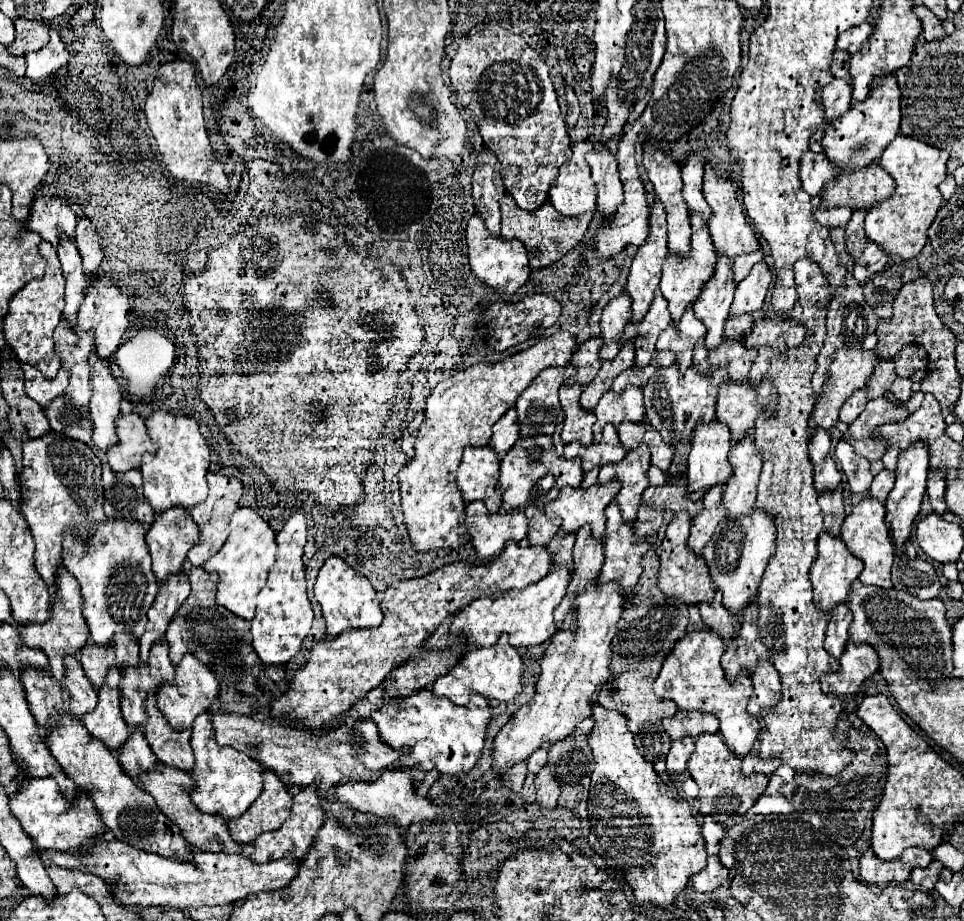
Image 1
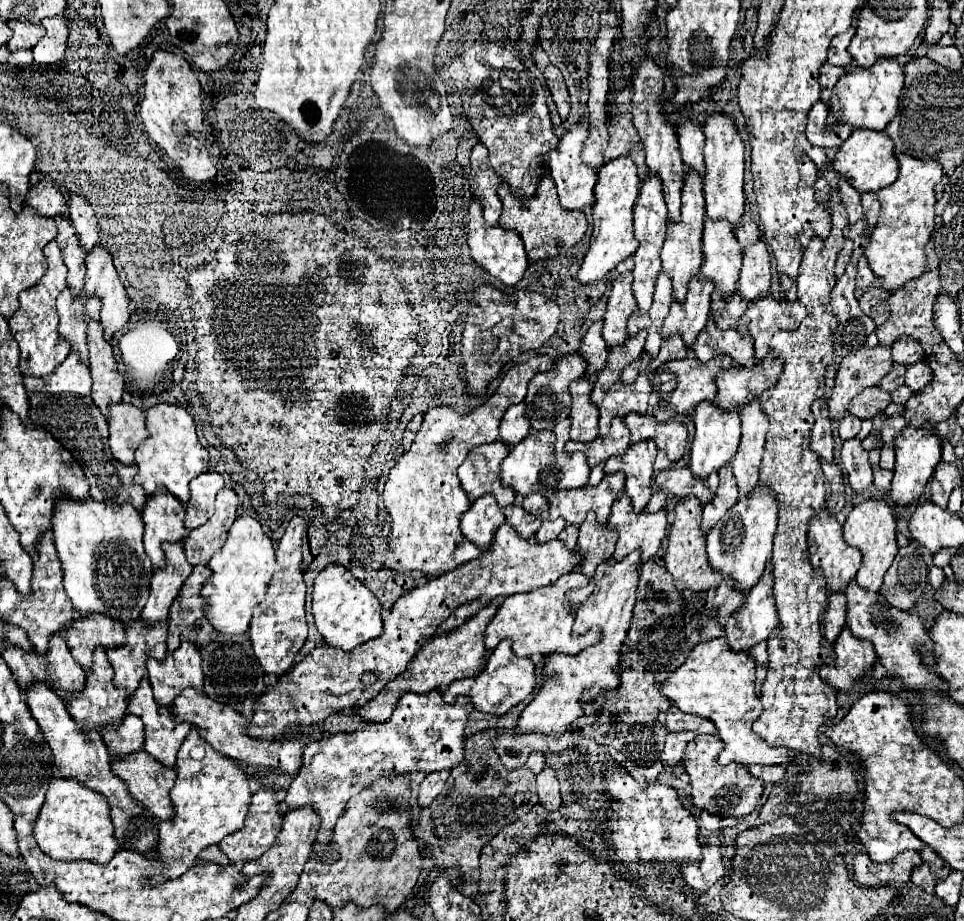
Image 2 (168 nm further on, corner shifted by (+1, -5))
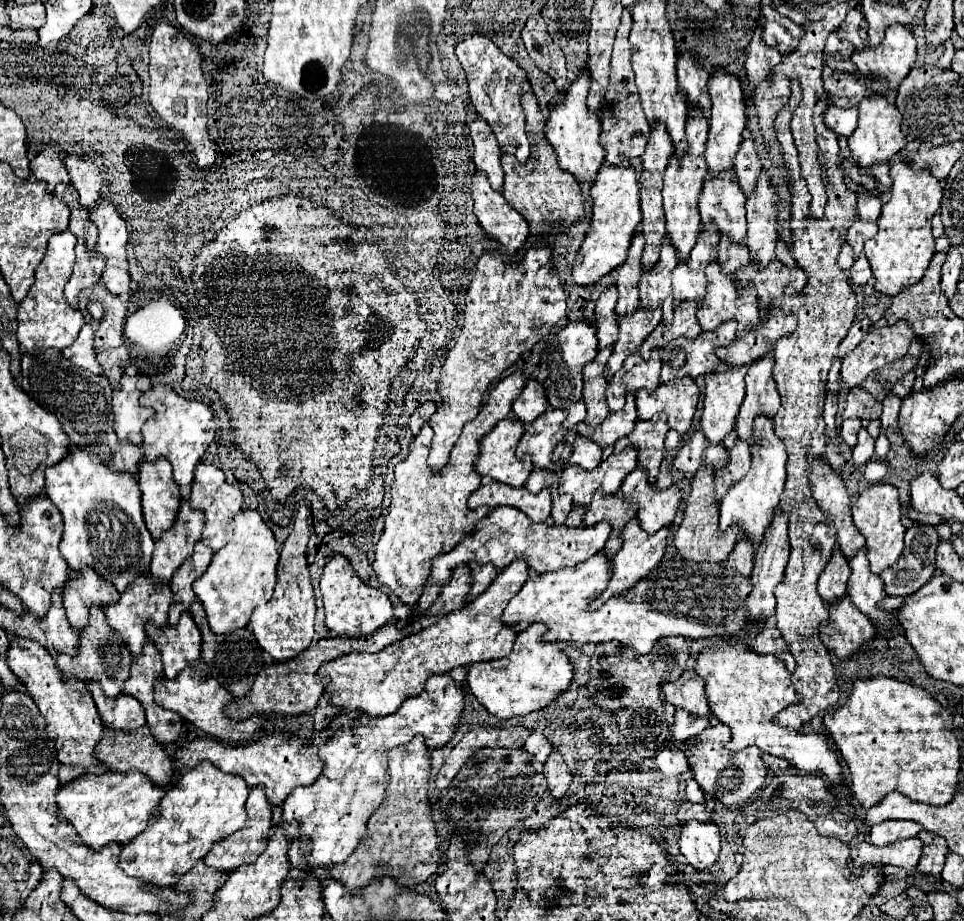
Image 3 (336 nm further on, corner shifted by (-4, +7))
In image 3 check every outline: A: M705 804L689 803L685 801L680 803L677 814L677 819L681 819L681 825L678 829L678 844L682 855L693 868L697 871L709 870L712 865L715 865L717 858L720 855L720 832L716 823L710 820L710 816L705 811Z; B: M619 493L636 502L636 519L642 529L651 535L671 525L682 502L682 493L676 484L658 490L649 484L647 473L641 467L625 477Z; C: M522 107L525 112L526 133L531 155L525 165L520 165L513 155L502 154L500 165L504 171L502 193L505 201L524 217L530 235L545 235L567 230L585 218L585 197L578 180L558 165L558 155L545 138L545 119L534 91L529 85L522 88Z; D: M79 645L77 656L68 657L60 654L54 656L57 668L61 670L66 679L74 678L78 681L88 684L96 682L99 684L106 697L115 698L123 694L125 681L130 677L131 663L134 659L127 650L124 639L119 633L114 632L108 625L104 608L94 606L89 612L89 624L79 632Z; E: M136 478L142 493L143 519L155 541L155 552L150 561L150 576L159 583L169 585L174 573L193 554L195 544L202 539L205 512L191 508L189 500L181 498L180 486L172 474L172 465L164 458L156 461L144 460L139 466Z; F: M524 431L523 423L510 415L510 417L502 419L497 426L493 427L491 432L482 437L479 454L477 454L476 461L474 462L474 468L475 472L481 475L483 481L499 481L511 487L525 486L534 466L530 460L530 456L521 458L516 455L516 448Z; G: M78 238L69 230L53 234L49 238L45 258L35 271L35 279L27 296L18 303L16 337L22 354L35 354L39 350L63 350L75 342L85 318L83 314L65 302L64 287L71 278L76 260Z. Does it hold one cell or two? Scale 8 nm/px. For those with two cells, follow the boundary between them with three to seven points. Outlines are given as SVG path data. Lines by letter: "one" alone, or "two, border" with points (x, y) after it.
A: two, border (709, 820), (700, 821), (693, 819), (681, 825)
B: one
C: one
D: one
E: two, border (182, 499), (176, 513), (176, 519), (155, 541)
F: one
G: one

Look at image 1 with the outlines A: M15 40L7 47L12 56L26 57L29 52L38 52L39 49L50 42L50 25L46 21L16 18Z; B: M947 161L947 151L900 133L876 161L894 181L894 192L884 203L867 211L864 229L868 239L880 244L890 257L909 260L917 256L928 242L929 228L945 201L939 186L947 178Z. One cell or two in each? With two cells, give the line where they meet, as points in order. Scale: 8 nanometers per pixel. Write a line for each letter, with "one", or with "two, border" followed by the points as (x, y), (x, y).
A: one
B: one

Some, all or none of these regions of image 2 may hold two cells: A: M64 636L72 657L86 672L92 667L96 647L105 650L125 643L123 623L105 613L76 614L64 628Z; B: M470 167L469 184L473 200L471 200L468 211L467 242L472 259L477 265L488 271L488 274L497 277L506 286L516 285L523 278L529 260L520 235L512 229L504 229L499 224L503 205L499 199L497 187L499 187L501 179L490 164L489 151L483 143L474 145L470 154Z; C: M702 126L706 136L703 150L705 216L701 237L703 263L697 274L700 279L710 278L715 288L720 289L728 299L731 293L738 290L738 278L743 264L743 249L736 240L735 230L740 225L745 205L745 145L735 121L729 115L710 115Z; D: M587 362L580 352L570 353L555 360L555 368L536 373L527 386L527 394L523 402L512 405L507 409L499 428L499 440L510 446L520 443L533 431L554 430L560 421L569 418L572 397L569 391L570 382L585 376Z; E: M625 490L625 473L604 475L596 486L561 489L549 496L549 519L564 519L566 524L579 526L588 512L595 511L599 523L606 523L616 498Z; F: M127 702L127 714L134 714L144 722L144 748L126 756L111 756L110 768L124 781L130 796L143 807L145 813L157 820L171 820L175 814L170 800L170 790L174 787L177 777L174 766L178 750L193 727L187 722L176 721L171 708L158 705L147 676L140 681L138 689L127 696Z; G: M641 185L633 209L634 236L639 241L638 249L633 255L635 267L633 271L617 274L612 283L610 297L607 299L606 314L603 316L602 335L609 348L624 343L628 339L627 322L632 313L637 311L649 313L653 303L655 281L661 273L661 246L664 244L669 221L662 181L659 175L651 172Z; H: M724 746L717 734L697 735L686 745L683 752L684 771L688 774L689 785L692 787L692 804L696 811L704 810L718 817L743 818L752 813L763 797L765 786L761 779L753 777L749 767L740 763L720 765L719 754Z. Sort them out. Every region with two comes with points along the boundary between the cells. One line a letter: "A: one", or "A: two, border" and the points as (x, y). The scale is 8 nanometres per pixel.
A: one
B: two, border (473, 198), (481, 204), (483, 217), (488, 222), (498, 224)
C: two, border (705, 216), (707, 215), (715, 219), (724, 217), (734, 230)
D: two, border (524, 401), (526, 415), (531, 429)
E: one
F: two, border (143, 750), (163, 764), (173, 768)
G: two, border (633, 271), (631, 288), (638, 310)
H: one

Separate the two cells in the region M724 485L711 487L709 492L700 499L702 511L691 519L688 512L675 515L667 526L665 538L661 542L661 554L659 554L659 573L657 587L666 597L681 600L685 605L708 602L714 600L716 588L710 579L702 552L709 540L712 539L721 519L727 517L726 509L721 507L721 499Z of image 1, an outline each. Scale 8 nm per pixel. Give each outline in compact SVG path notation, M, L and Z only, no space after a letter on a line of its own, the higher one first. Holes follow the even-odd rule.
M724 485L711 487L709 492L700 499L702 511L691 520L687 540L687 547L692 552L702 555L705 546L715 533L715 528L717 528L721 519L727 517L726 509L721 507L723 492Z
M681 512L680 515L675 515L669 522L665 538L660 545L657 587L666 597L681 600L685 605L699 605L702 602L714 600L716 588L710 579L709 570L703 556L692 552L687 547L691 520L688 512Z

